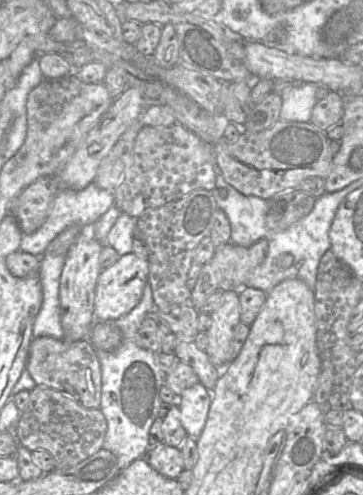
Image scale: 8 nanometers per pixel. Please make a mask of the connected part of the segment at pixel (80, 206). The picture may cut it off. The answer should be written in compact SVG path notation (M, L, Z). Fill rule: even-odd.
M91 182L83 190L73 190L61 185L61 189L56 194L42 226L32 234L22 235L20 250L40 257L45 252L48 244L67 227L77 226L81 229L94 223L113 207L114 203L113 192L99 188L94 182Z

